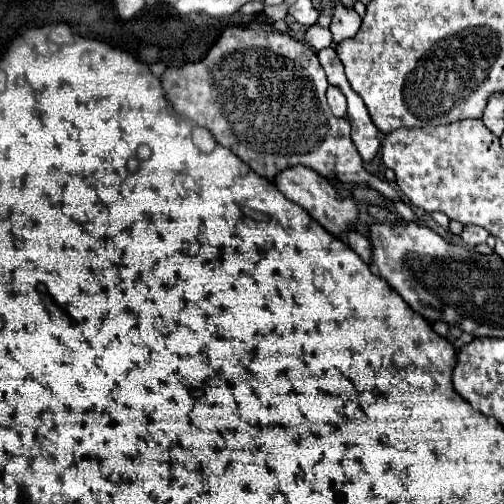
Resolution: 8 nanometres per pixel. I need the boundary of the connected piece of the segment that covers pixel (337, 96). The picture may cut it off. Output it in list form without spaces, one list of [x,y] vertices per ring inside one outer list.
[[[330,85],[326,91],[326,97],[328,97],[328,105],[330,105],[332,113],[336,117],[346,117],[346,97],[342,95],[342,91],[338,87]]]

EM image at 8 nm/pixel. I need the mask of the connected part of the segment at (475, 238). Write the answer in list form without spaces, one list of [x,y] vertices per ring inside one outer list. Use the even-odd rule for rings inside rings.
[[[466,225],[466,227],[464,227],[464,233],[460,235],[460,239],[462,239],[462,243],[464,243],[466,247],[474,247],[474,245],[478,245],[478,243],[486,243],[488,235],[490,235],[490,233],[488,233],[486,229],[482,229],[482,227]]]

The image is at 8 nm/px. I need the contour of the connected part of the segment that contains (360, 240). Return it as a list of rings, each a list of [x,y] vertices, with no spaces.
[[[352,231],[350,235],[346,235],[346,239],[348,239],[350,247],[362,257],[362,261],[370,265],[370,263],[372,263],[372,261],[370,261],[370,259],[372,259],[372,251],[370,251],[370,243],[368,243],[368,239],[362,237],[358,231]]]

